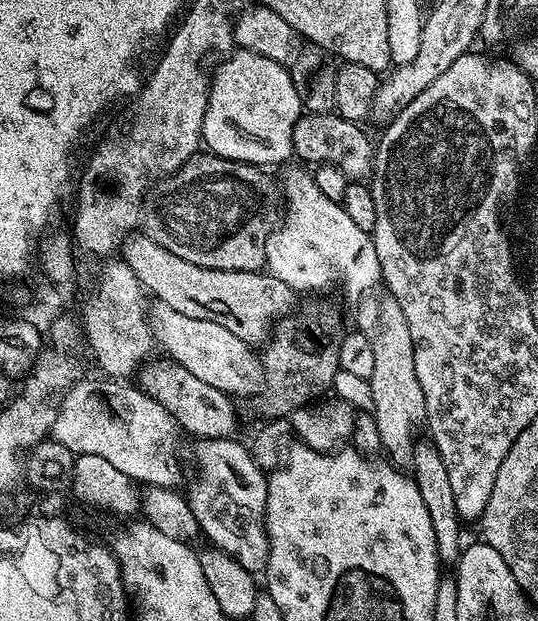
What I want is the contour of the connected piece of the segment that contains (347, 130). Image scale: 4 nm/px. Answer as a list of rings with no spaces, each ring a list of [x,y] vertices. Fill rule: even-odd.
[[[334,111],[328,113],[303,112],[296,127],[292,127],[292,147],[294,157],[310,167],[338,165],[347,182],[365,182],[374,172],[375,142],[370,142],[363,126],[357,121],[339,117]]]

